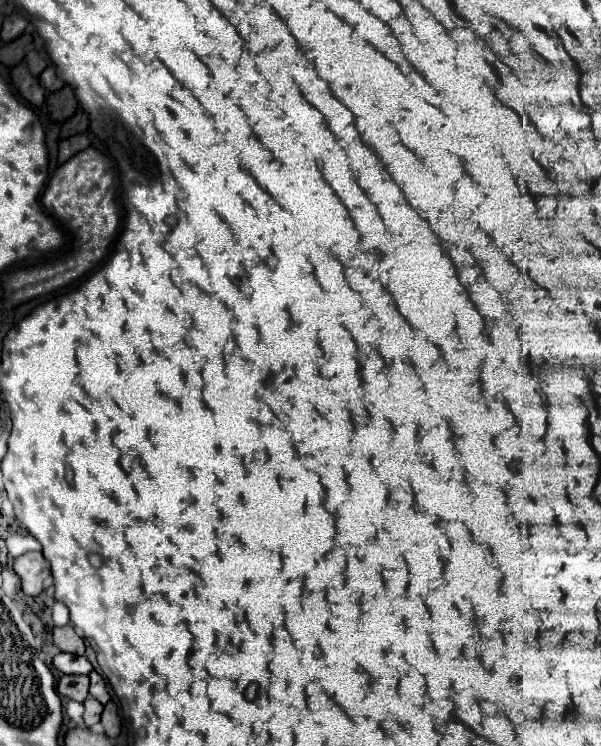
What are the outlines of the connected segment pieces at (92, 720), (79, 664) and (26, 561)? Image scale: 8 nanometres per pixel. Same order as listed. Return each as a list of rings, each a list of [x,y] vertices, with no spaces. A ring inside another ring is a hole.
[[[92,696],[84,702],[84,706],[86,706],[86,712],[84,712],[84,722],[86,722],[86,726],[88,726],[88,728],[94,728],[94,726],[100,722],[100,716],[102,716],[104,706],[102,706],[98,700],[94,700]]]
[[[58,654],[54,656],[54,666],[62,674],[90,674],[92,664],[88,662],[86,656],[74,656],[74,654]]]
[[[26,552],[14,558],[14,566],[22,580],[24,594],[38,596],[44,590],[44,580],[50,576],[50,564],[42,552]]]

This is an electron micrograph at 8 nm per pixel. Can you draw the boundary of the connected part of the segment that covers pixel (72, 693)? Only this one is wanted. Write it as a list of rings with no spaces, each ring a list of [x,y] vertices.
[[[62,676],[58,682],[58,694],[64,698],[72,698],[76,702],[84,702],[88,698],[88,676]]]

